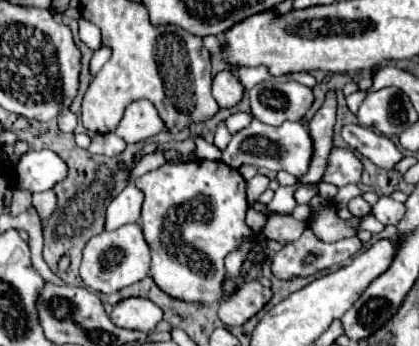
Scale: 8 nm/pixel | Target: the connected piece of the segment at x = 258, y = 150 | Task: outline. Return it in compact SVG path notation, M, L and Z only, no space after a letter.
M254 118L248 128L232 136L232 142L224 150L224 162L232 168L238 168L242 164L254 164L258 168L268 168L274 172L284 170L300 178L310 168L312 154L314 140L310 138L310 132L302 122L284 122L282 126L266 126L264 122L258 122Z

